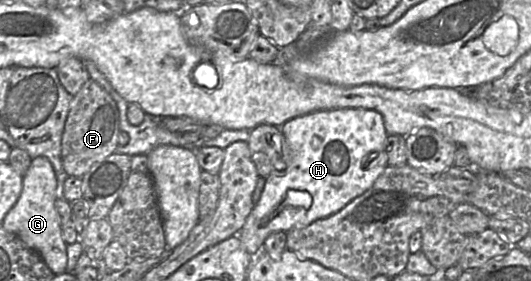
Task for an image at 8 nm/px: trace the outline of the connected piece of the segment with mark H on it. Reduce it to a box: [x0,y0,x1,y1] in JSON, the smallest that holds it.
[237,110,388,256]

